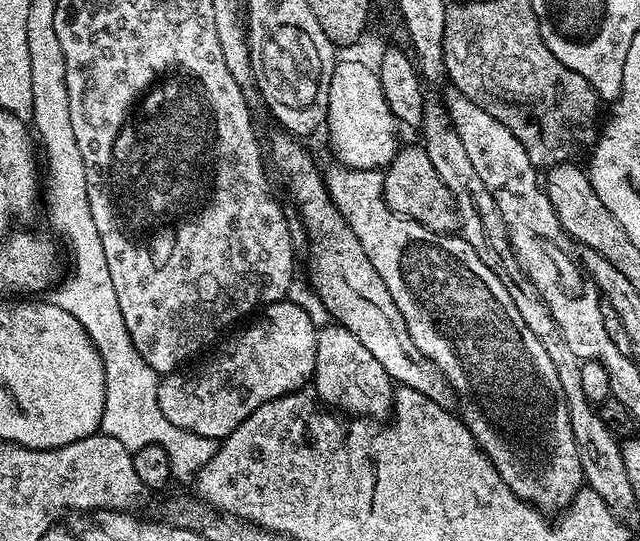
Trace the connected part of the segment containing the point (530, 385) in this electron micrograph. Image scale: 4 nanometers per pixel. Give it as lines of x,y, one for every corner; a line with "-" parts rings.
332,163
322,174
334,207
354,231
358,243
362,243
362,251
370,263
374,263
374,271
378,271
382,283
386,283
390,299
394,299
398,311
402,311
414,347
418,347
418,351
422,351
422,355
442,371
458,402
460,420
490,463
494,463
498,475
502,475
502,483
506,483
518,499
545,515
556,515
569,508
585,479
566,399
553,363
542,344
534,339
530,327
522,323
522,315
518,315
518,307
514,307
506,287
502,287
500,276
490,271
472,241
463,241
460,235
451,233
435,233
417,221
390,211
384,202
384,174
381,170
348,169

